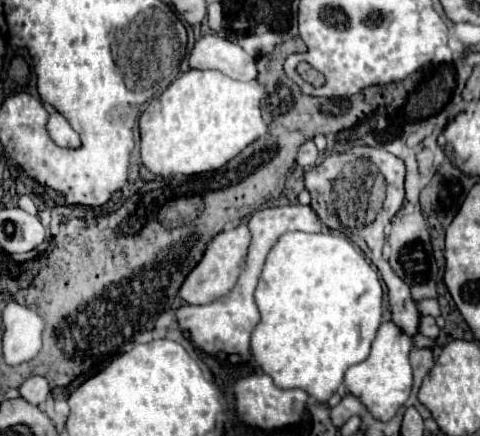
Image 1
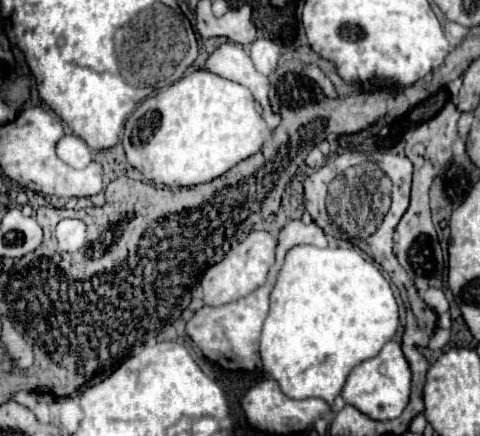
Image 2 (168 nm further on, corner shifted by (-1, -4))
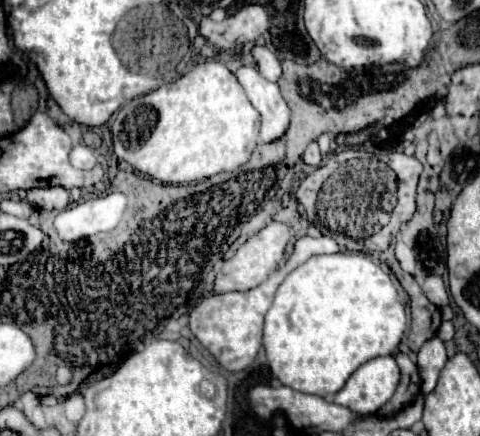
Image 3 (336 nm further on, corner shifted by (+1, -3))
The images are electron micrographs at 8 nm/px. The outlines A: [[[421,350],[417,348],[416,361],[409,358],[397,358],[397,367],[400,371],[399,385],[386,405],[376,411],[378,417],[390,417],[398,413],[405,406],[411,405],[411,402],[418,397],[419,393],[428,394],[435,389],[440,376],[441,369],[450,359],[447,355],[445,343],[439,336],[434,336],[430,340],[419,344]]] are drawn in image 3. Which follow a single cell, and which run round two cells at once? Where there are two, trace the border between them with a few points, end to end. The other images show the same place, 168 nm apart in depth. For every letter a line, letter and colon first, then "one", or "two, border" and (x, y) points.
A: two, border (415, 362), (420, 377), (422, 392)

